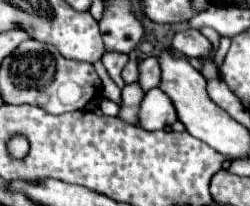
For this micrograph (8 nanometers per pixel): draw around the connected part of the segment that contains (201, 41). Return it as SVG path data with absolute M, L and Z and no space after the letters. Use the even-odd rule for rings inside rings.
M182 31L182 33L176 33L172 47L182 51L186 57L198 59L200 55L208 53L210 41L200 31Z

